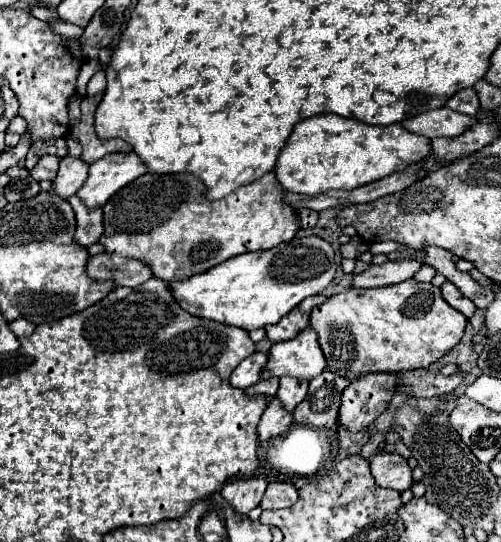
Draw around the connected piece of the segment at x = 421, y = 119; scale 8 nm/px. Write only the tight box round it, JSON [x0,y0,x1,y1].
[402,107,476,139]

